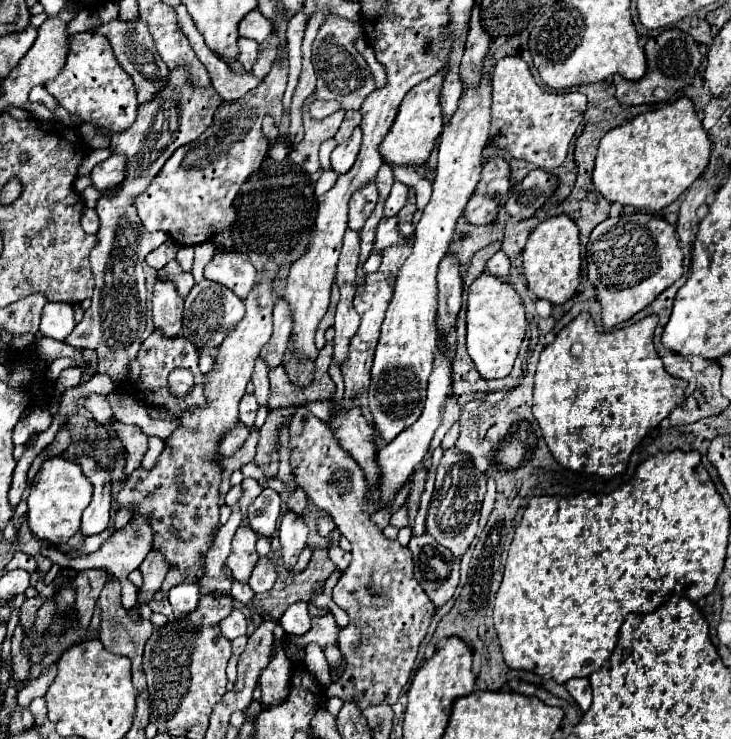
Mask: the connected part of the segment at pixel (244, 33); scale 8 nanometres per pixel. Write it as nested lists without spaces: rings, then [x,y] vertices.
[[[254,9],[252,13],[248,13],[240,21],[238,31],[240,31],[240,37],[248,37],[248,39],[262,43],[272,33],[272,25],[268,23],[268,19],[258,9]]]

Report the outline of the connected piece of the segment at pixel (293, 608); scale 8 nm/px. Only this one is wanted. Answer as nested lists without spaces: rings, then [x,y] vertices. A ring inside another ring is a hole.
[[[306,603],[290,605],[290,609],[286,609],[286,613],[282,615],[280,625],[290,635],[304,635],[312,625],[310,615],[308,615],[308,605]]]

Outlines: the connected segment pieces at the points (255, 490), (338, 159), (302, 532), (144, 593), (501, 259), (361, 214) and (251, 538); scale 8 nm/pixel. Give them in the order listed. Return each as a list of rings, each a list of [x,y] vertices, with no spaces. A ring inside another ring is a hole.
[[[244,479],[242,489],[244,489],[244,497],[240,499],[240,507],[242,507],[242,513],[244,513],[244,523],[248,523],[246,521],[246,505],[252,503],[252,499],[256,499],[264,487],[254,479]]]
[[[358,127],[344,145],[338,145],[338,147],[332,151],[332,169],[334,169],[338,175],[350,171],[350,167],[354,165],[356,155],[358,155],[358,151],[360,151],[360,141],[362,141],[362,131],[360,131],[360,127]]]
[[[288,511],[280,523],[280,543],[282,543],[284,567],[292,569],[296,565],[300,551],[306,547],[306,539],[308,539],[308,527],[304,523],[304,517]]]
[[[150,551],[150,553],[146,555],[146,559],[142,561],[142,567],[140,567],[140,571],[142,571],[142,575],[144,575],[144,585],[142,585],[140,593],[138,593],[138,601],[148,603],[148,599],[152,597],[152,593],[154,593],[156,589],[160,589],[164,577],[166,577],[166,573],[168,573],[168,569],[170,569],[170,567],[168,567],[168,563],[164,561],[164,555],[162,555],[162,553]]]
[[[498,251],[494,257],[490,257],[490,261],[488,261],[488,265],[486,265],[486,271],[488,271],[490,275],[502,279],[502,277],[506,277],[508,271],[510,271],[510,259],[508,259],[502,251]]]
[[[370,183],[368,187],[356,191],[356,195],[352,195],[352,203],[350,203],[350,221],[348,221],[348,227],[356,233],[362,231],[366,219],[370,217],[370,213],[374,211],[376,207],[376,201],[378,201],[378,191],[376,191],[376,185]]]
[[[240,525],[232,539],[232,553],[226,559],[226,567],[230,569],[232,577],[240,583],[248,583],[250,573],[258,563],[258,553],[254,549],[258,537],[248,525]]]

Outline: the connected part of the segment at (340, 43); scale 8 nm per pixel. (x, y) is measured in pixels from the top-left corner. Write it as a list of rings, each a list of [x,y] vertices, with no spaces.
[[[328,13],[328,19],[322,23],[312,45],[312,63],[318,75],[318,85],[316,85],[314,97],[308,101],[308,107],[312,101],[336,99],[344,105],[344,109],[360,109],[360,103],[376,89],[372,73],[364,63],[364,57],[356,51],[356,47],[352,47],[352,39],[356,39],[356,35],[362,35],[362,33],[364,31],[358,23],[342,19],[334,13]]]

